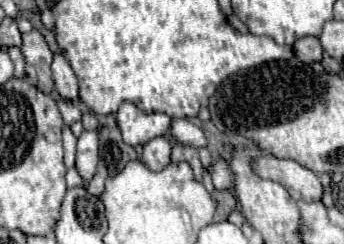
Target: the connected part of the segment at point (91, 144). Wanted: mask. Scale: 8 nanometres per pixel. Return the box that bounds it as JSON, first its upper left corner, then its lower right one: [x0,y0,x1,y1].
[76,131,98,183]

